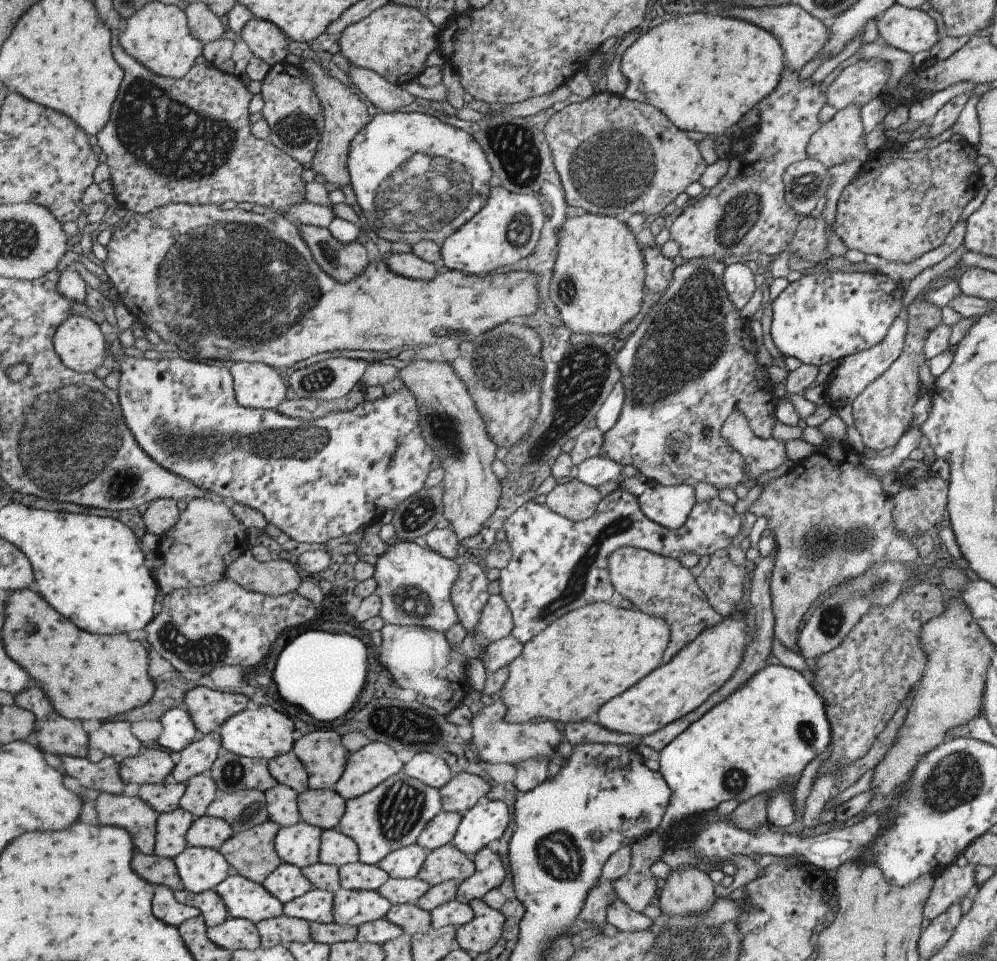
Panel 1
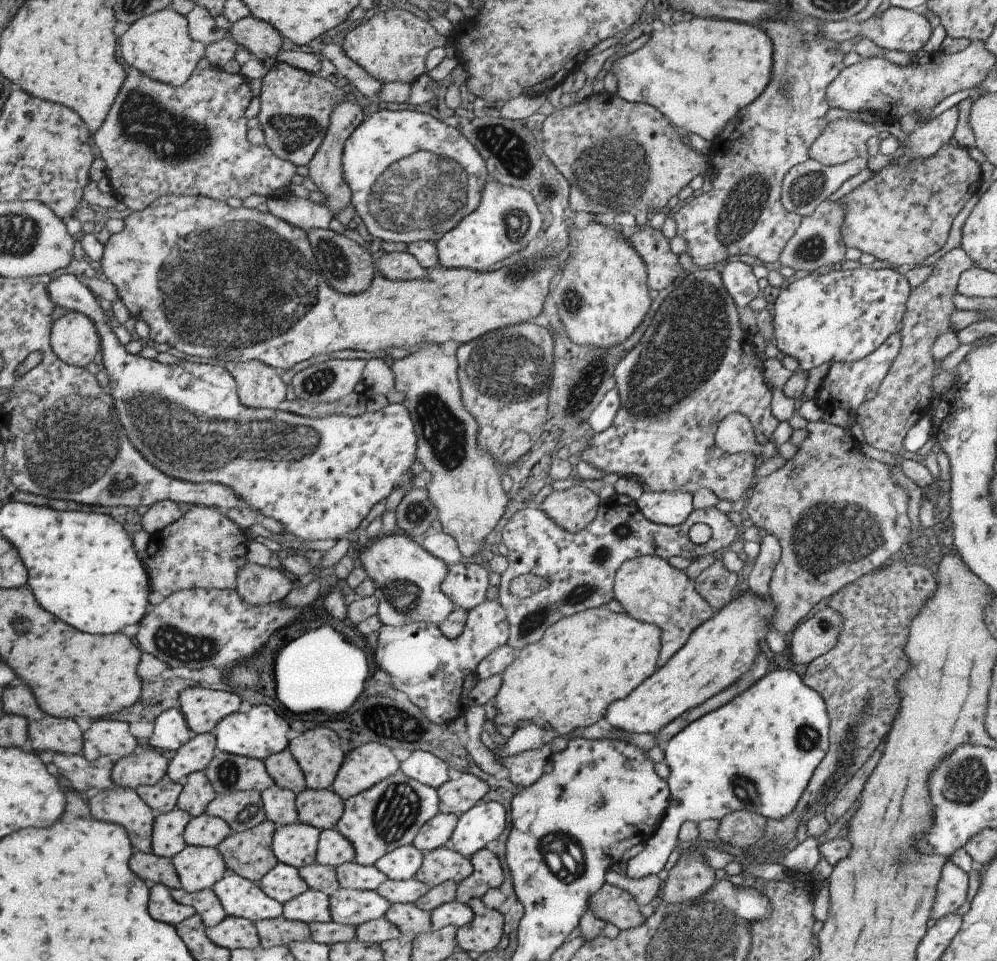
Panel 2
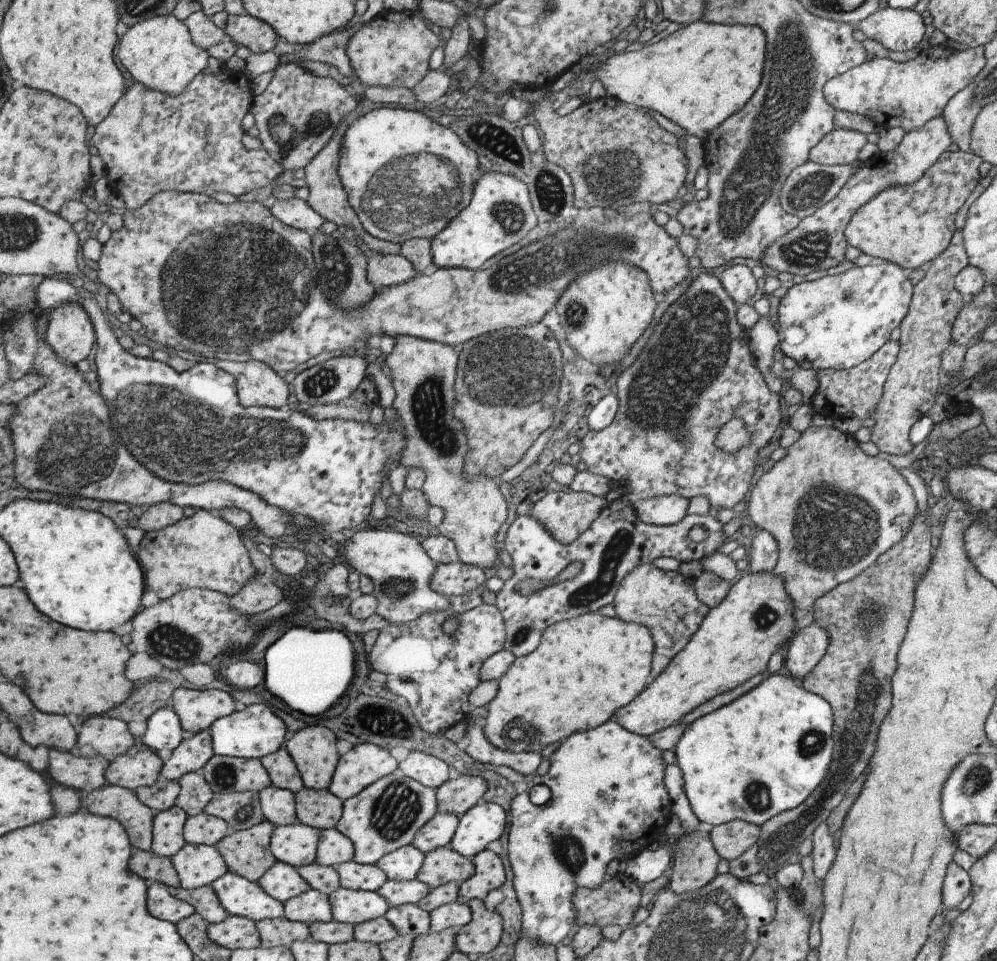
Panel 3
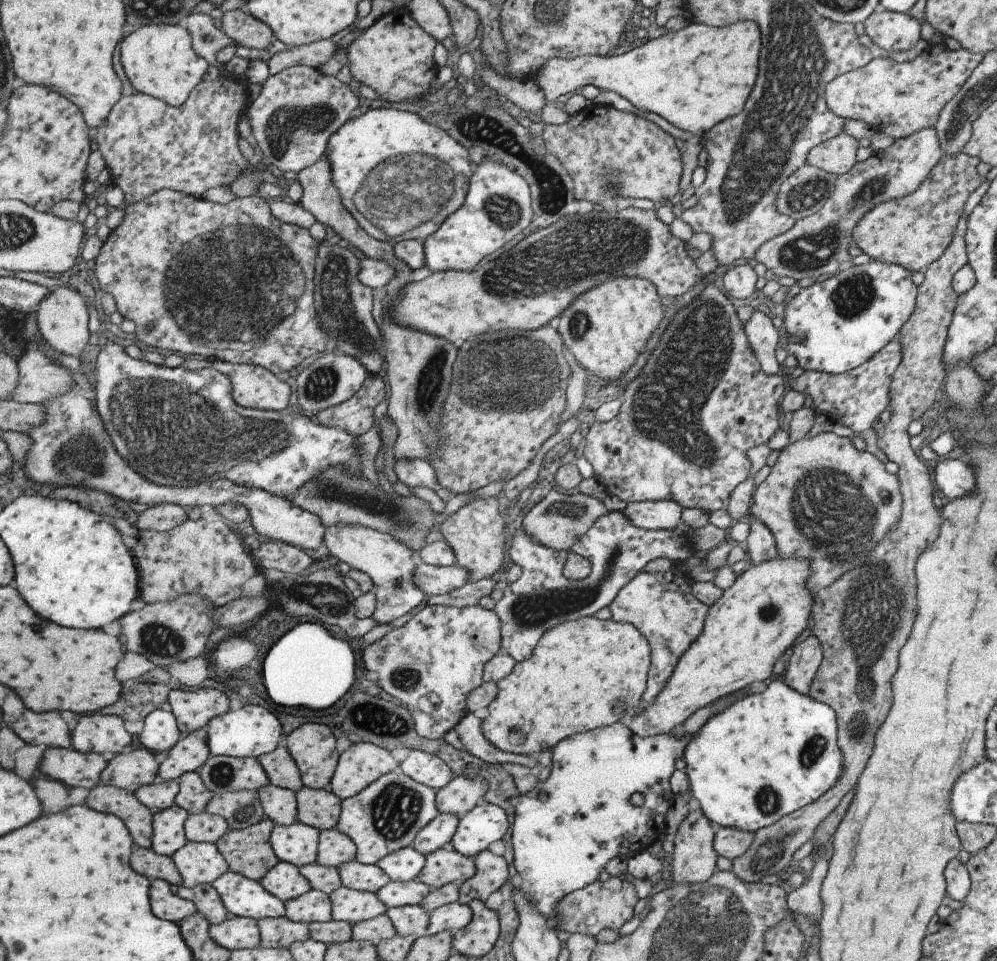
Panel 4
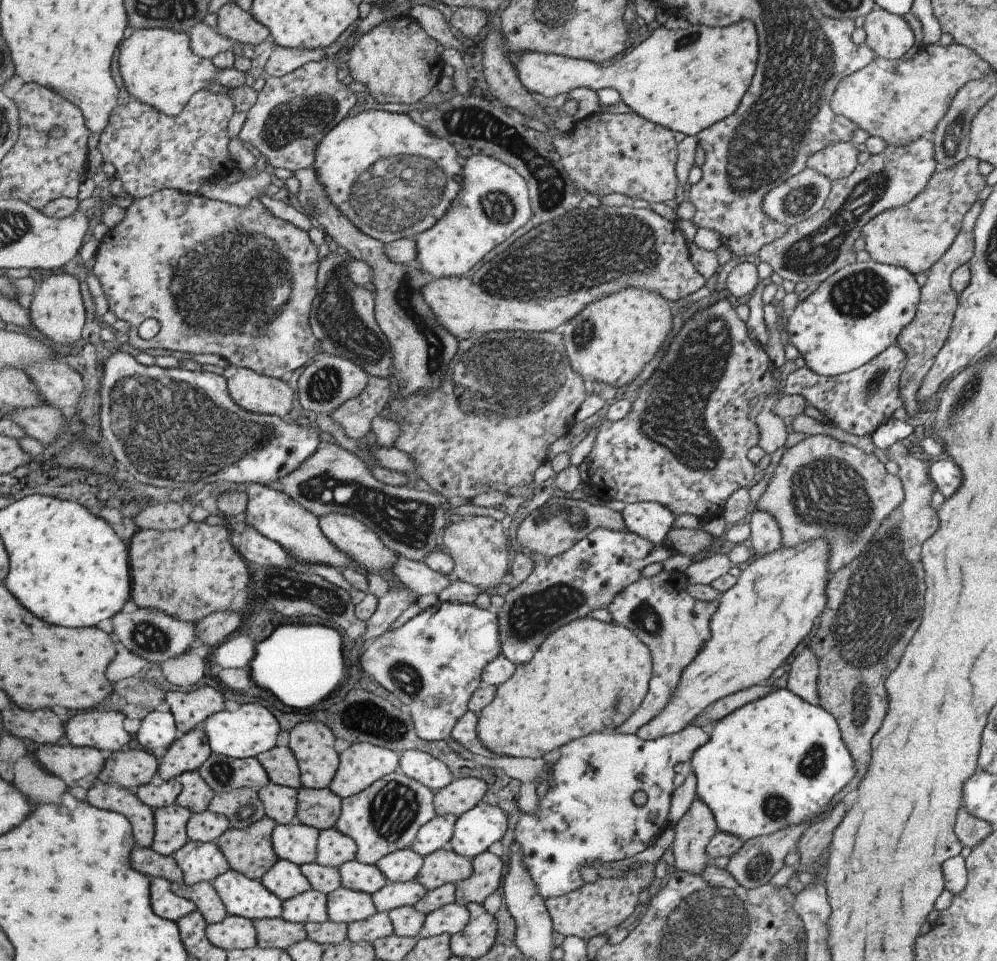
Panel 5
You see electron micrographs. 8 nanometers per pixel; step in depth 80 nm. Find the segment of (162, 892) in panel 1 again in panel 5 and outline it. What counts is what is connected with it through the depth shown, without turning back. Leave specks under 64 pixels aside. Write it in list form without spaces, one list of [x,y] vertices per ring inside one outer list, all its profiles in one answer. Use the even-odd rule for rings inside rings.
[[[153,877],[151,880],[152,906],[161,918],[178,923],[181,918],[198,910],[195,902],[175,894],[169,880],[163,877]]]

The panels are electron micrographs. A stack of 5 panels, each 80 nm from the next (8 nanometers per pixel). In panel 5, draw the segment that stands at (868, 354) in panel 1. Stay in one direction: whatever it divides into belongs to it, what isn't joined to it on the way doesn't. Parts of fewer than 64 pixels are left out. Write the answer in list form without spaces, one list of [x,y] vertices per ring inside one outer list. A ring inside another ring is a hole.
[[[894,343],[885,348],[880,354],[877,354],[870,362],[847,373],[825,377],[813,373],[805,365],[802,368],[797,368],[797,370],[793,370],[793,372],[789,372],[785,376],[783,395],[801,396],[807,405],[813,406],[819,412],[823,420],[829,420],[843,432],[848,432],[855,436],[870,436],[880,424],[890,418],[897,408],[903,407],[903,402],[899,398],[899,376],[901,376],[903,366],[905,366],[904,353]]]

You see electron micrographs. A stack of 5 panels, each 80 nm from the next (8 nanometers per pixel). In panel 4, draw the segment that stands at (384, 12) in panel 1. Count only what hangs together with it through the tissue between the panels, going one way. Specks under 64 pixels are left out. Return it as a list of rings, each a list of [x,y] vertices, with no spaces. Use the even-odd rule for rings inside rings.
[[[393,9],[388,14],[378,18],[374,24],[351,42],[348,58],[352,78],[371,89],[379,92],[385,101],[400,102],[418,100],[431,88],[431,82],[437,78],[440,68],[435,64],[435,46],[440,41],[415,19],[407,9]]]

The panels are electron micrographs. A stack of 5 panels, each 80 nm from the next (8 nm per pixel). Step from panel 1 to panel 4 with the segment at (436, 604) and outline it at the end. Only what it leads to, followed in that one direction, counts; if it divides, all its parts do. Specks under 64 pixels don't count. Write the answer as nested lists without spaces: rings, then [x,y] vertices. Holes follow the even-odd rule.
[[[335,524],[335,526],[326,528],[324,545],[333,556],[339,559],[343,568],[361,570],[371,575],[374,584],[379,590],[376,611],[372,617],[378,622],[380,632],[382,626],[401,618],[401,616],[405,616],[405,614],[409,614],[409,612],[413,612],[425,598],[430,598],[425,591],[414,583],[414,574],[419,572],[422,566],[418,553],[415,550],[411,550],[411,546],[399,542],[399,538],[395,538],[394,535],[386,534],[361,524]]]

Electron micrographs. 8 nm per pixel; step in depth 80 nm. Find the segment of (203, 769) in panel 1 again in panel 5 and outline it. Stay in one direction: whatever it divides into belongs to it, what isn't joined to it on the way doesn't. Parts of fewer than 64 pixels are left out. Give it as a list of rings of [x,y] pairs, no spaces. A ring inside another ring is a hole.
[[[199,726],[198,729],[190,733],[182,734],[171,748],[162,752],[159,775],[157,776],[158,780],[171,781],[173,778],[180,777],[188,771],[200,771],[212,755],[210,739],[207,737],[207,732],[203,726]]]

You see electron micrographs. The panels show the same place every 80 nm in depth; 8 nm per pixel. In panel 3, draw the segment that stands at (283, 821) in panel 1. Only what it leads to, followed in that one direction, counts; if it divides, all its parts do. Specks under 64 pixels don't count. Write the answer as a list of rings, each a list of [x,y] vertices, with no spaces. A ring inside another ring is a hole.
[[[272,785],[260,793],[260,800],[266,819],[276,827],[299,822],[296,795],[291,790]]]

